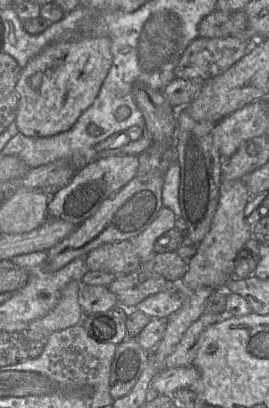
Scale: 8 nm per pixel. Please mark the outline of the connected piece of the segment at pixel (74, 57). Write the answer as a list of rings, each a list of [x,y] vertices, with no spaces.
[[[84,36],[48,45],[21,69],[16,84],[19,133],[42,138],[68,131],[98,96],[112,64],[107,36]]]

